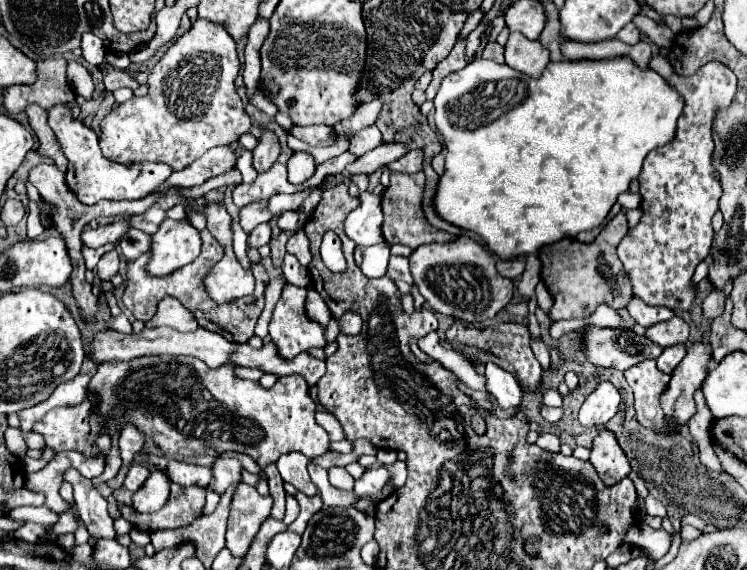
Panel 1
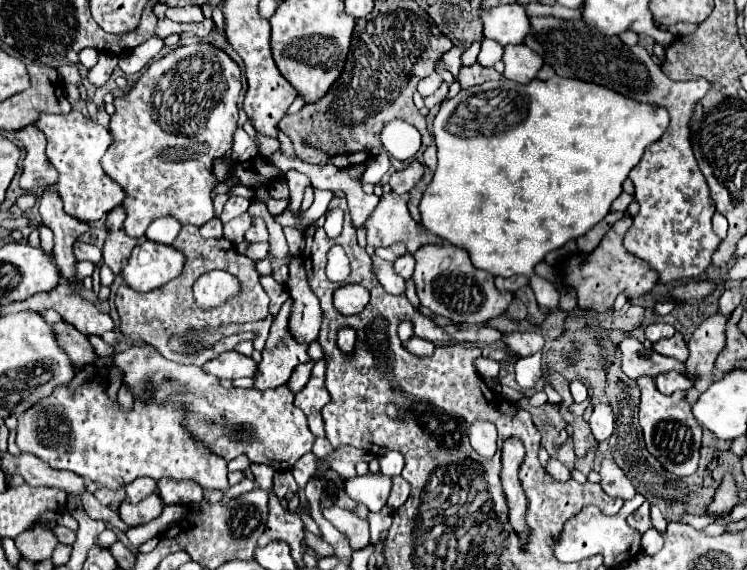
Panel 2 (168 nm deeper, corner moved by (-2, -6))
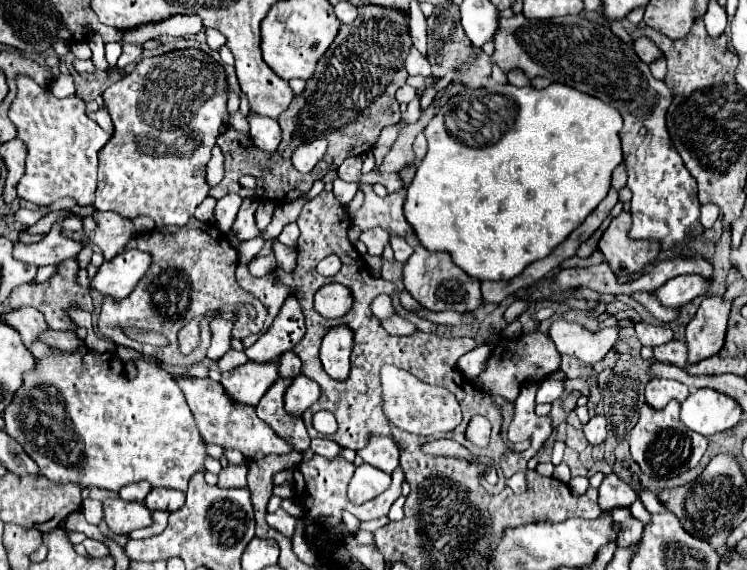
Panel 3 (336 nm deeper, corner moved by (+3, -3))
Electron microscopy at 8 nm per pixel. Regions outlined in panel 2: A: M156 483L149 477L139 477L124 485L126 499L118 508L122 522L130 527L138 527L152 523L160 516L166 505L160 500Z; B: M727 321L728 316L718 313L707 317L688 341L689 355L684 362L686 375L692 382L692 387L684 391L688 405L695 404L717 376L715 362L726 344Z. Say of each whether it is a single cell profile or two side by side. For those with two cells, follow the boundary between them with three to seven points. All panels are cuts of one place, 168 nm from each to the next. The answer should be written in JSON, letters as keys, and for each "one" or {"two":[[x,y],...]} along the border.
{"A":{"two":[[156,491],[135,503],[128,501],[126,498]]},"B":"one"}

